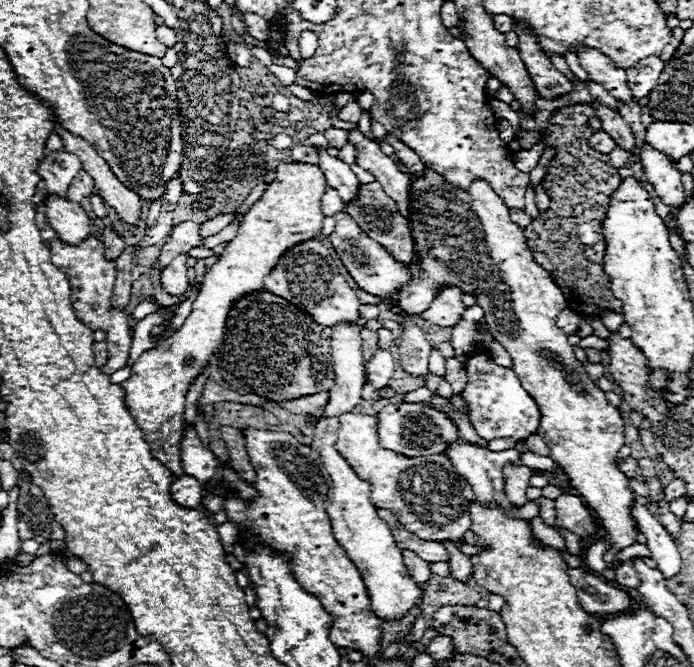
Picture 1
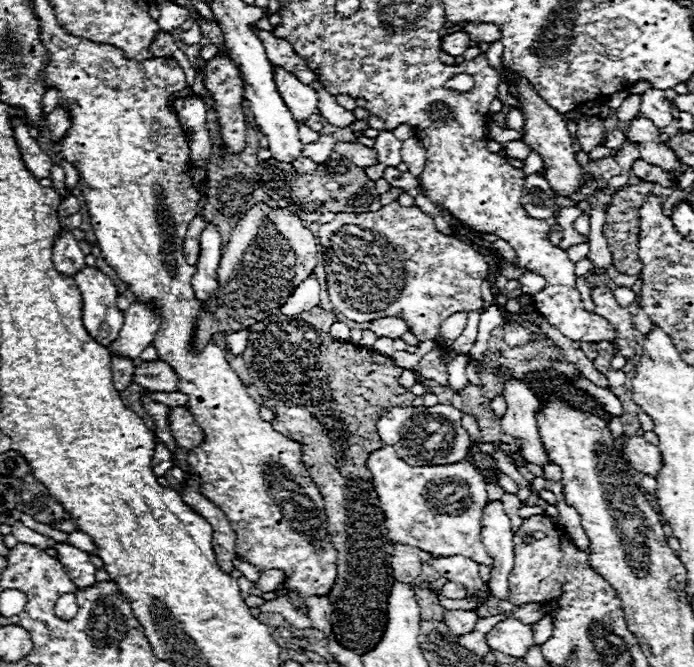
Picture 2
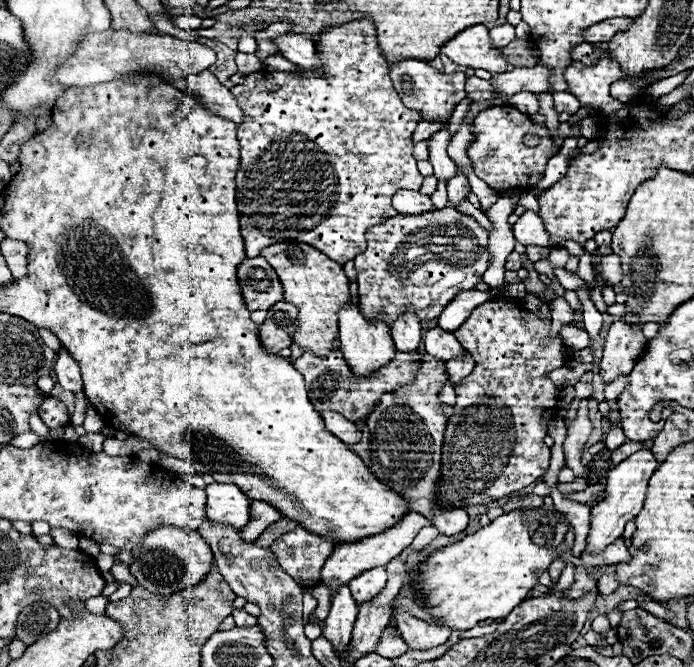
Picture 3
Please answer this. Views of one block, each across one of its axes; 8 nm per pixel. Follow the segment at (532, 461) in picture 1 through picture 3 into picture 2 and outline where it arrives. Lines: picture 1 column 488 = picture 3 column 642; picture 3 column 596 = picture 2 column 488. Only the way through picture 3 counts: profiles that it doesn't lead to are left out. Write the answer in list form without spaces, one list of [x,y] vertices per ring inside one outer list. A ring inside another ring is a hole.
[[[500,500],[488,502],[484,508],[482,524],[482,540],[494,558],[488,592],[500,600],[508,596],[508,574],[514,566],[514,550],[512,550],[512,530],[510,518],[504,514],[504,506]]]

